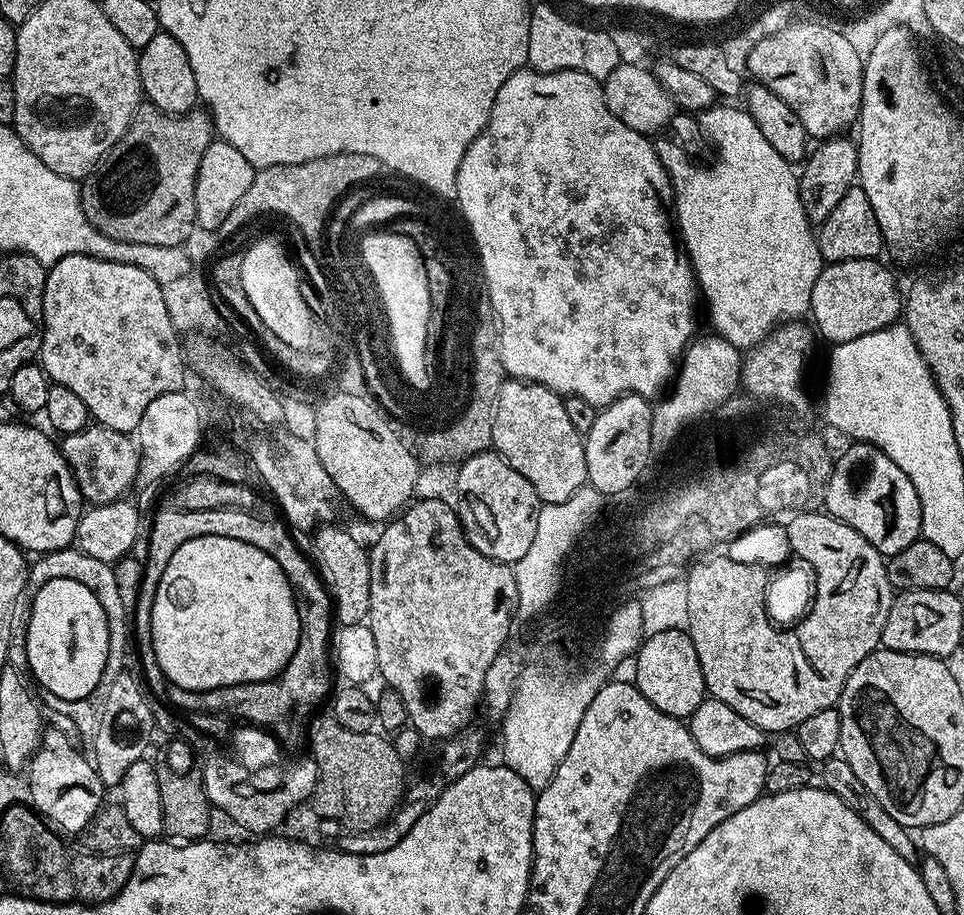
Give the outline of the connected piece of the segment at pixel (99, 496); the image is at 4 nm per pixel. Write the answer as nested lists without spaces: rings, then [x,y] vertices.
[[[92,422],[87,428],[63,437],[62,451],[66,462],[76,473],[76,485],[80,487],[80,495],[89,505],[121,499],[126,493],[124,491],[136,483],[140,454],[137,441],[127,432],[110,430]]]

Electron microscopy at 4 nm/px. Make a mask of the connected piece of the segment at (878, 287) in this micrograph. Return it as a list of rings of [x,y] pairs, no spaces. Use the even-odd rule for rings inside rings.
[[[876,258],[847,260],[841,264],[825,263],[820,269],[818,282],[814,282],[810,309],[811,323],[819,339],[821,336],[824,340],[832,340],[833,345],[838,345],[889,328],[901,319],[902,292],[896,289],[891,270],[880,262]]]

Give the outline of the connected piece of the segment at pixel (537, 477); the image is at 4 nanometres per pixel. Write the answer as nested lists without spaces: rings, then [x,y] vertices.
[[[505,379],[496,399],[492,443],[505,462],[534,486],[544,504],[566,502],[566,498],[585,487],[588,471],[582,434],[574,430],[563,399],[546,386],[527,380]]]

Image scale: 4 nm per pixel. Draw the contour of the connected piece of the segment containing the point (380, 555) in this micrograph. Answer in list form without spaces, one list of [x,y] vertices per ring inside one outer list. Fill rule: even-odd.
[[[417,499],[415,502],[409,503],[385,528],[388,529],[371,545],[371,548],[376,551],[376,564],[370,561],[370,572],[380,572],[380,576],[376,576],[376,584],[388,584],[388,580],[420,580],[420,588],[380,588],[380,596],[376,596],[376,592],[370,592],[370,606],[368,607],[366,623],[368,629],[374,634],[374,646],[378,650],[376,671],[379,679],[384,679],[388,683],[385,685],[391,691],[396,692],[402,698],[402,702],[406,702],[408,724],[417,728],[425,741],[446,740],[442,742],[448,742],[448,739],[451,741],[465,731],[464,727],[471,722],[476,708],[478,712],[481,707],[486,672],[494,661],[494,656],[498,654],[500,647],[513,631],[511,630],[512,611],[515,613],[518,608],[516,574],[509,565],[499,564],[496,560],[486,558],[486,554],[474,550],[474,546],[468,541],[468,535],[464,533],[464,527],[460,524],[460,517],[455,507],[446,501]],[[448,564],[464,564],[464,568],[452,568],[452,572],[460,572],[460,576],[456,576],[456,580],[464,580],[464,584],[440,584],[440,580],[448,580]]]

